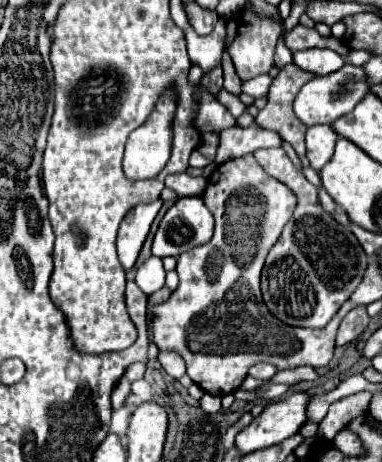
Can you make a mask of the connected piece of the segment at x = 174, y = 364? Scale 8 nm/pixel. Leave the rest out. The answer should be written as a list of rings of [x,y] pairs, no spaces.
[[[159,351],[159,363],[167,371],[167,375],[171,375],[173,379],[179,379],[185,375],[185,361],[179,353]]]

